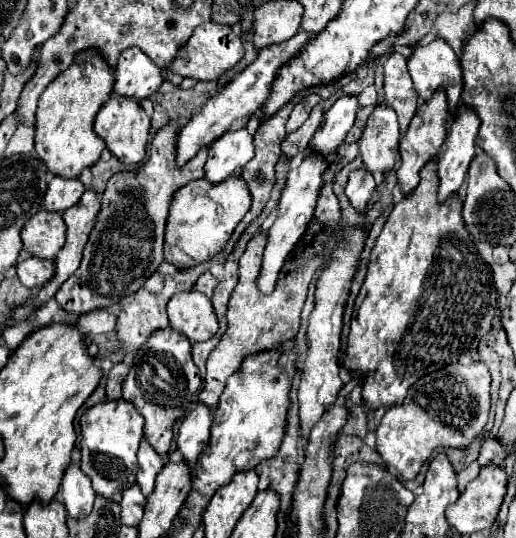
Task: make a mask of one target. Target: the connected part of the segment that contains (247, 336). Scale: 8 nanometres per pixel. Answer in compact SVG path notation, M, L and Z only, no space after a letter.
M258 230L258 234L248 242L246 252L240 258L240 270L238 270L240 280L238 280L236 292L232 294L232 298L228 302L228 330L222 336L220 344L210 352L208 362L206 362L208 372L204 378L202 392L200 392L200 400L212 408L218 404L218 398L226 386L228 376L240 368L242 358L246 354L276 348L282 342L292 340L298 334L300 312L306 302L308 284L313 278L314 271L319 267L320 258L325 258L323 255L314 255L312 251L303 251L303 246L295 246L284 263L280 278L274 286L274 292L262 294L260 288L256 288L256 280L258 280L260 268L262 268L262 254L264 254L266 238L268 238L268 232Z

